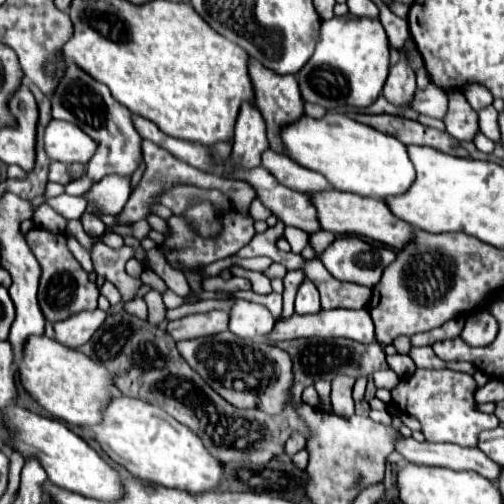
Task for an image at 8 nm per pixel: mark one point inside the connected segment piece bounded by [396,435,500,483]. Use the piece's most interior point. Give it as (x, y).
(454, 457)

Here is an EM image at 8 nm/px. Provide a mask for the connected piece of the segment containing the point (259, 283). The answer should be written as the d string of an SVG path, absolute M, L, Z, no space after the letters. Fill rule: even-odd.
M239 266L230 268L232 276L244 277L250 280L255 293L266 295L272 292L270 280L262 272L250 271Z

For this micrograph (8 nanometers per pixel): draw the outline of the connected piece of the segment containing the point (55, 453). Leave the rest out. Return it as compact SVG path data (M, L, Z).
M16 405L14 409L10 409L10 413L6 413L6 421L10 421L10 429L18 429L14 437L4 439L6 445L22 453L24 459L38 457L38 461L46 465L48 479L54 485L98 501L120 501L126 495L120 473L114 467L110 467L84 439L72 433L62 421L30 413Z

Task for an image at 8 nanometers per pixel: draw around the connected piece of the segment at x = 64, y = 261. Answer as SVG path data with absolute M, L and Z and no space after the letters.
M34 227L26 233L26 243L42 267L38 303L42 307L46 321L60 321L84 309L96 309L96 299L100 295L98 287L88 281L88 273L80 267L80 263L68 251L66 237L62 233L50 233L46 229Z

